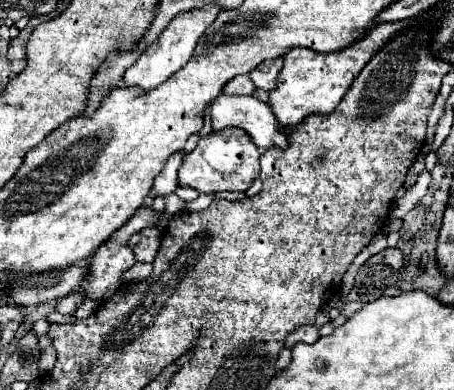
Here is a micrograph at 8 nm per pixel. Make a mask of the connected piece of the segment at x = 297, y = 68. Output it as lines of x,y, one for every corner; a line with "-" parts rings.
406,19
396,23
376,23
374,29
354,43
354,47
348,47
346,51
336,51
334,55
318,55
314,51
306,49
290,49
284,57
284,67
278,75
278,87
276,91
270,91
270,107
278,121
284,127
294,127
308,115
328,115
334,111
334,107
340,103
340,99
346,95
352,81
358,77
358,73
364,69
364,65
372,59
374,53
378,53
386,41
390,41
394,35
402,33
406,27
418,25
418,19

